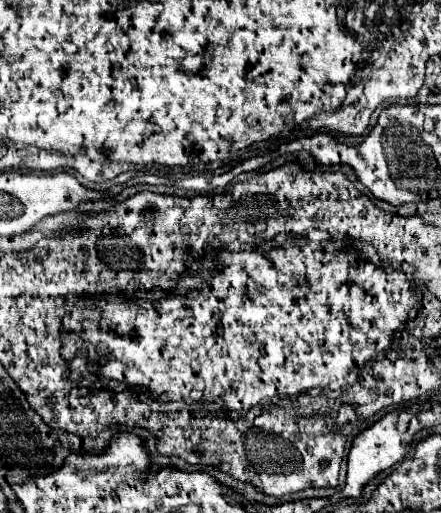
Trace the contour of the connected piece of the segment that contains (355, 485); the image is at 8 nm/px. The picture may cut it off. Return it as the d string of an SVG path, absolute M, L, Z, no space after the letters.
M388 413L384 415L376 425L372 425L370 429L362 431L350 449L350 463L348 463L348 481L344 487L344 495L346 497L362 497L362 489L384 469L390 469L394 463L402 461L406 451L398 449L398 443L402 443L402 439L398 439L398 413Z

